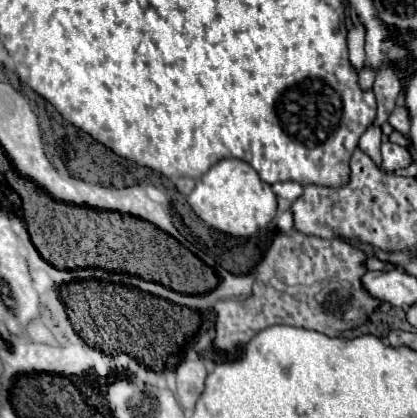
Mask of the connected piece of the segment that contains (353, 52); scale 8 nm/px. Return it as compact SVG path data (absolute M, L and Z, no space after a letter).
M355 23L349 29L347 35L347 45L349 45L349 59L357 71L361 71L365 63L365 27L361 23Z

